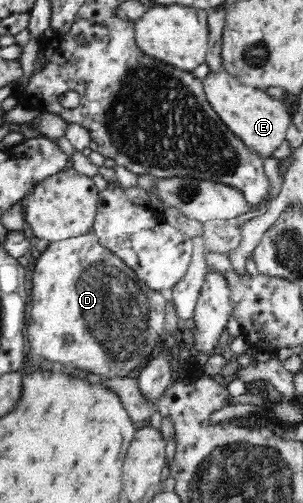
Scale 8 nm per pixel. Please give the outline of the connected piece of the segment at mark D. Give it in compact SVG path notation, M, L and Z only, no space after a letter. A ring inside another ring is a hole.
M92 231L84 233L80 236L68 237L67 239L55 240L50 242L40 257L37 258L32 275L32 308L30 308L30 321L28 322L28 342L30 343L30 349L33 356L42 357L50 362L62 362L59 366L64 364L76 364L76 366L82 366L82 368L88 368L104 378L114 378L117 376L126 376L128 374L134 374L139 371L148 362L148 359L156 352L156 349L164 342L164 316L166 300L164 296L158 292L153 292L149 289L142 279L138 278L136 271L132 270L124 261L116 256L104 245L100 244L98 237ZM65 335L72 337L74 342L66 342Z

